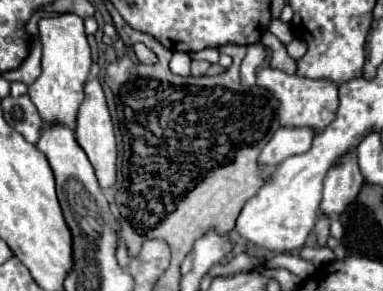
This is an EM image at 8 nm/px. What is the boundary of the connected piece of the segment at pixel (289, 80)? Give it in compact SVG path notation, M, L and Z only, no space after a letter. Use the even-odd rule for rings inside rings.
M263 68L257 72L257 84L261 84L263 88L267 88L269 92L273 92L279 98L281 126L309 126L315 132L319 132L333 120L333 116L337 112L335 110L337 108L337 86L333 82L299 78L299 76L289 76L281 70Z

